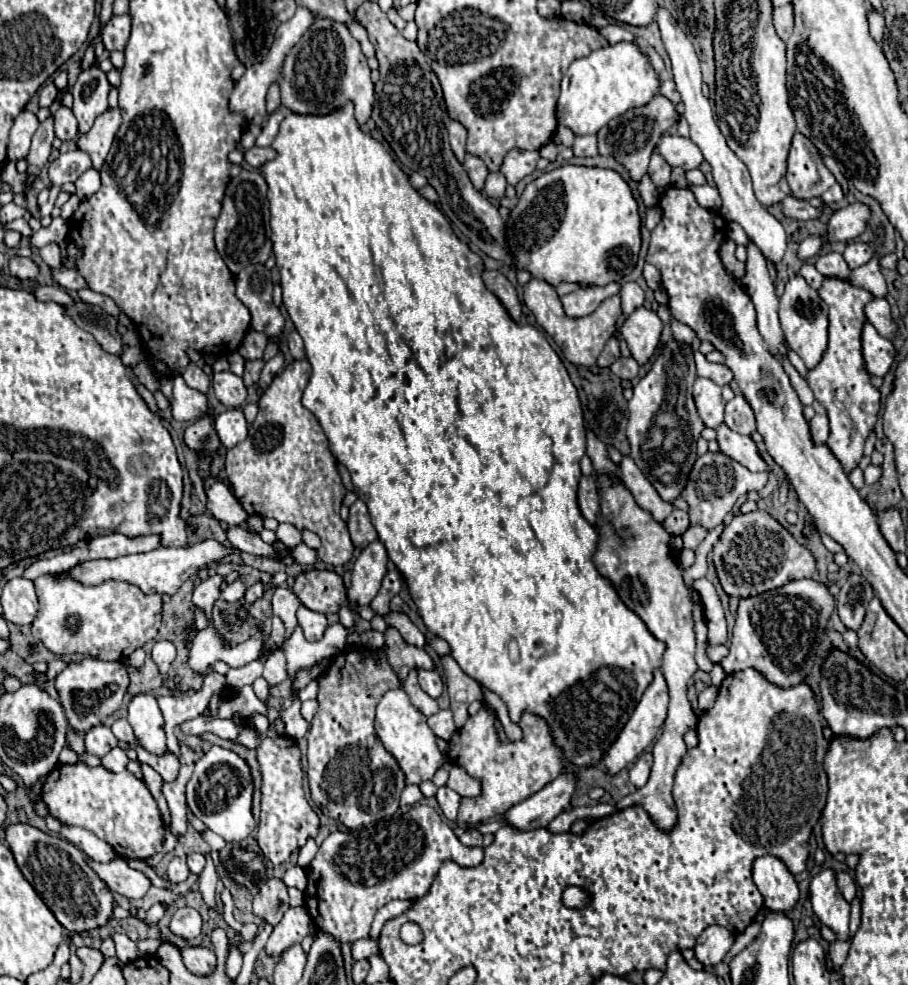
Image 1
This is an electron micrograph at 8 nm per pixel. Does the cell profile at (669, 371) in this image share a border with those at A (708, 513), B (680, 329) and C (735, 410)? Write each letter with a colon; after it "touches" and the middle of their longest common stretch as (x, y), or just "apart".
A: touches (688, 474)
B: touches (682, 343)
C: apart

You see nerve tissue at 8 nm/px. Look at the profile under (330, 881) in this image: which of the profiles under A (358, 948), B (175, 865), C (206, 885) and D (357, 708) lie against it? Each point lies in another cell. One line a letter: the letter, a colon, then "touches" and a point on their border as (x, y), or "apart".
A: touches (360, 939)
B: apart
C: apart
D: touches (366, 826)

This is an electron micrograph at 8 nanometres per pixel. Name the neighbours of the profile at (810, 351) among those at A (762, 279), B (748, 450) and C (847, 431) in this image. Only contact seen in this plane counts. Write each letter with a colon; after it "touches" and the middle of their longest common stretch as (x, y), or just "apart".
A: touches (779, 318)
B: apart
C: touches (827, 328)

